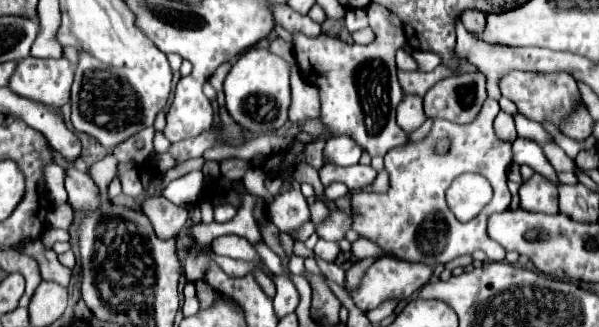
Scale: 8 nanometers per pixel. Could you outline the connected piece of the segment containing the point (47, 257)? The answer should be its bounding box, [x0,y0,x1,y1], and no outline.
[20,239,72,287]

